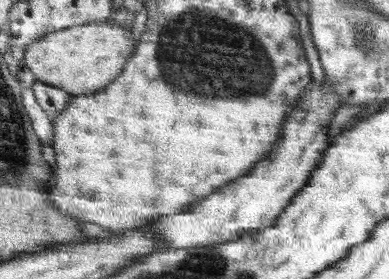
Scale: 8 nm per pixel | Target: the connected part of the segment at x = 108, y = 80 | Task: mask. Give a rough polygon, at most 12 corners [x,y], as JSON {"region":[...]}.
{"region":[[98,21],[34,42],[24,66],[90,96],[124,71],[139,41]]}

